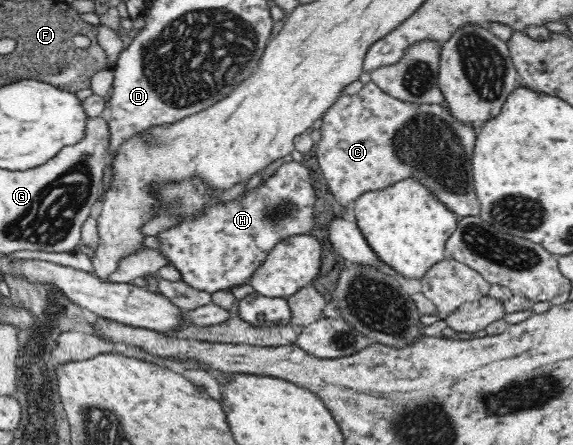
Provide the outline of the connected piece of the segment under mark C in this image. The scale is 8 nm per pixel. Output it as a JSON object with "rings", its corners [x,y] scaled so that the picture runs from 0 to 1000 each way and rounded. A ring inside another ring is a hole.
{"rings":[[[647,182],[621,213],[593,216],[560,265],[562,310],[553,321],[551,357],[590,456],[613,465],[635,429],[672,425],[710,398],[726,398],[799,488],[834,485],[839,476],[824,384],[832,288],[796,270],[778,236],[705,229],[670,209]]]}

